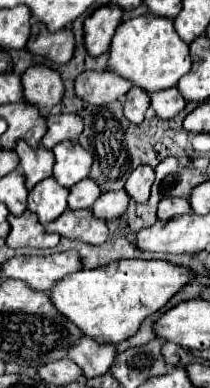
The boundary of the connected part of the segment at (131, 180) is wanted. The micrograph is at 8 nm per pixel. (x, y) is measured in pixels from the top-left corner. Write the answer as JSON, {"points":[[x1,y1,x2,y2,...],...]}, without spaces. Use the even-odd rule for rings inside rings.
{"points":[[142,165,138,169,132,171,132,175,126,181,126,193,138,201,140,205,146,205,148,197,150,197,150,187,154,181,154,169,150,165]]}

